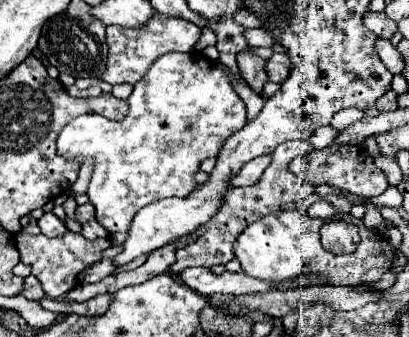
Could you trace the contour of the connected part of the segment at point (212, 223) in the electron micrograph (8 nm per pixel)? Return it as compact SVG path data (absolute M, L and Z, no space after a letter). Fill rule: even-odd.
M291 141L291 143L283 143L279 145L275 151L273 151L273 159L271 159L271 165L265 169L265 173L261 175L261 181L257 181L257 185L249 185L249 187L231 187L229 191L225 191L223 195L223 203L219 207L219 211L207 221L203 223L199 229L197 229L197 239L185 247L179 247L175 251L177 255L177 261L169 267L169 273L179 273L187 267L215 267L215 265L227 265L229 261L235 259L235 253L233 253L233 245L239 237L239 233L243 233L243 229L273 213L273 211L279 211L283 205L287 203L299 203L303 201L305 197L309 197L315 187L303 179L299 179L291 169L291 161L295 157L301 157L305 153L309 153L313 147L309 141Z

